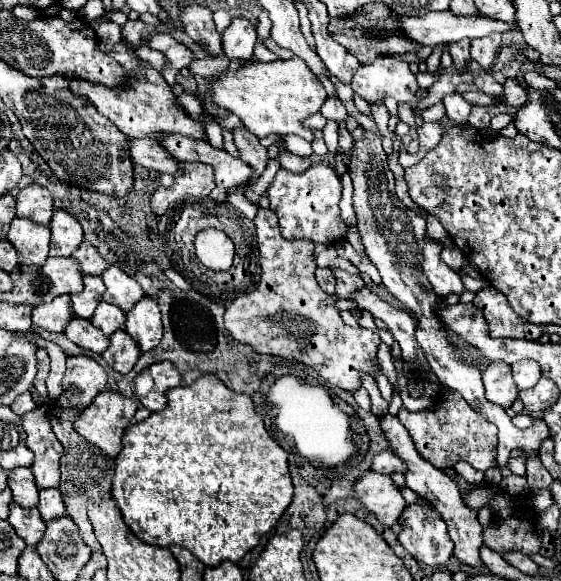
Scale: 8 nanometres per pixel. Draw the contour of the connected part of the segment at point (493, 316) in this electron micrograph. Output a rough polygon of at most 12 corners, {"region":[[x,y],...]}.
{"region":[[476,292],[474,306],[494,336],[540,338],[544,326],[520,322],[504,294]]}

